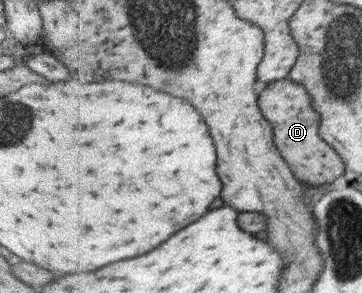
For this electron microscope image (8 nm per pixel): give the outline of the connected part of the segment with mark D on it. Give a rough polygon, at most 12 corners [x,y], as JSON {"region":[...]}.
{"region":[[271,84],[261,96],[275,142],[295,174],[333,184],[345,162],[319,136],[305,86]]}

